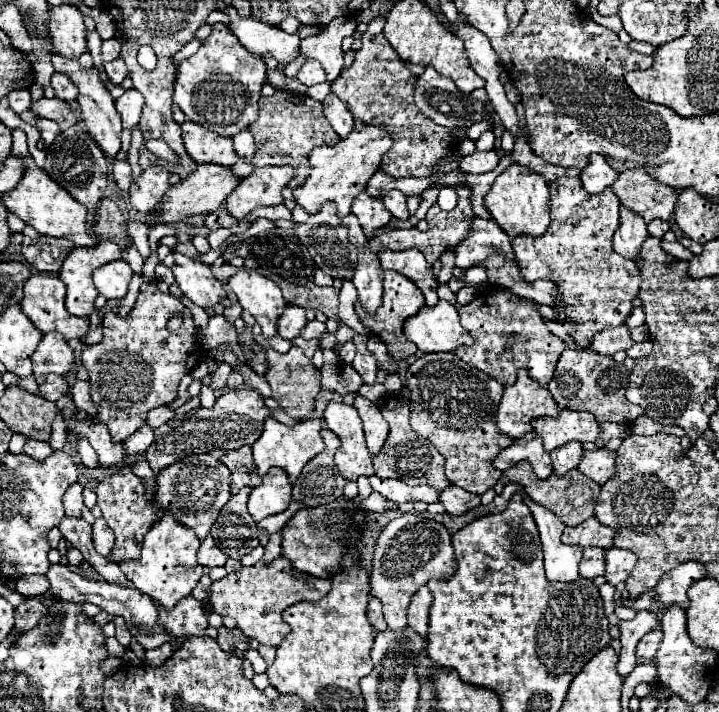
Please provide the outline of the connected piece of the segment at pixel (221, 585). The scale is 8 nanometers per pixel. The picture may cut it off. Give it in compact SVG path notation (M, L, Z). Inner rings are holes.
M276 558L270 566L248 566L238 572L228 574L210 588L210 604L204 606L206 612L216 612L220 616L232 616L238 628L266 646L278 646L288 634L290 626L284 624L282 612L302 600L320 600L330 590L330 578L316 578L310 574L294 572L286 558Z

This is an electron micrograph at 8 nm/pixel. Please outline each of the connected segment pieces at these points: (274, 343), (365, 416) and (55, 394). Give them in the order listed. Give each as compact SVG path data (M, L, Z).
M256 336L256 342L262 346L262 348L274 348L276 352L288 352L290 350L290 346L292 346L292 342L290 340L284 340L282 336L274 336L274 338L262 338L262 336Z
M356 396L354 406L356 406L356 410L360 412L360 418L362 418L366 446L368 446L370 454L378 454L380 448L384 446L384 442L386 442L388 424L382 418L382 412L374 402L370 402L370 400L362 398L362 396Z
M50 374L50 376L46 378L46 382L40 384L38 390L40 390L40 396L42 396L42 398L46 398L46 400L50 400L50 402L56 402L56 400L68 390L68 382L66 382L64 376L54 376L54 374Z

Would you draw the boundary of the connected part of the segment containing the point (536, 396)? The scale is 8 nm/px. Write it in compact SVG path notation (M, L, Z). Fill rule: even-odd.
M518 370L518 380L504 388L498 404L496 424L502 434L516 440L532 430L532 420L542 416L556 416L558 406L550 392L534 382L526 370Z

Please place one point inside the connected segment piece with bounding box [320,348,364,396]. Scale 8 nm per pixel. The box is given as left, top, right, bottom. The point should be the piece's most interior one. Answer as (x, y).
(333, 378)

